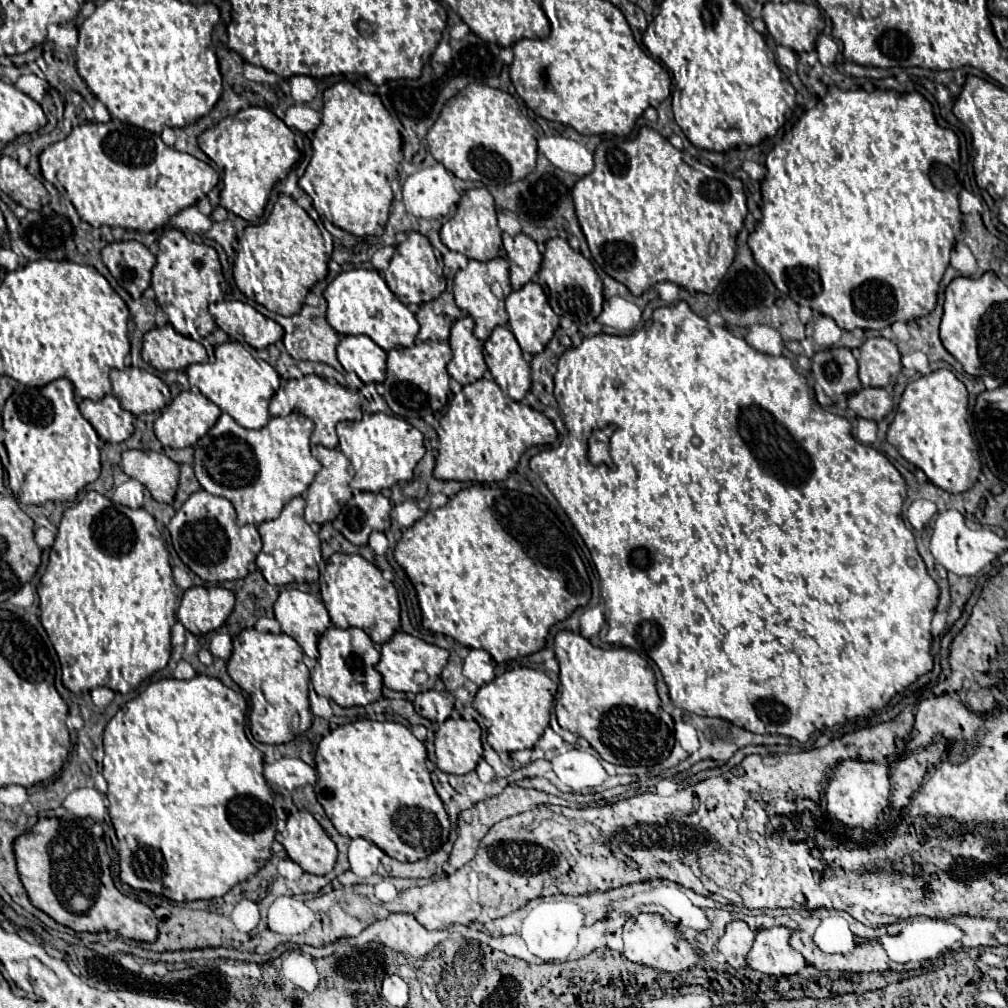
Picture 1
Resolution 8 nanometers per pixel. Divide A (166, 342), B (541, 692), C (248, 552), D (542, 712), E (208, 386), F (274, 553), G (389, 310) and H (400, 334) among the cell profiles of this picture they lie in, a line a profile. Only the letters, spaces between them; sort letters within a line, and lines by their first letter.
A
B D
C
E
F
G H

